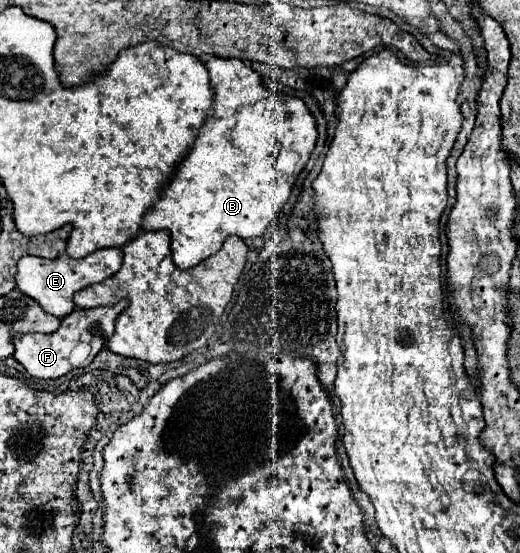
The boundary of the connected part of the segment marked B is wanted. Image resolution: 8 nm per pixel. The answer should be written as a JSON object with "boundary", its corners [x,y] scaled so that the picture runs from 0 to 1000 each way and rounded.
{"boundary":[[[398,101],[394,119],[413,163],[413,210],[406,206],[406,217],[394,217],[367,275],[344,297],[337,325],[325,329],[313,358],[283,383],[271,405],[275,416],[329,420],[333,474],[348,488],[371,485],[410,463],[440,427],[460,427],[467,434],[506,427],[552,369],[563,333],[610,257],[610,221],[579,177],[556,170],[529,174],[506,156],[502,137],[456,105]]]}

